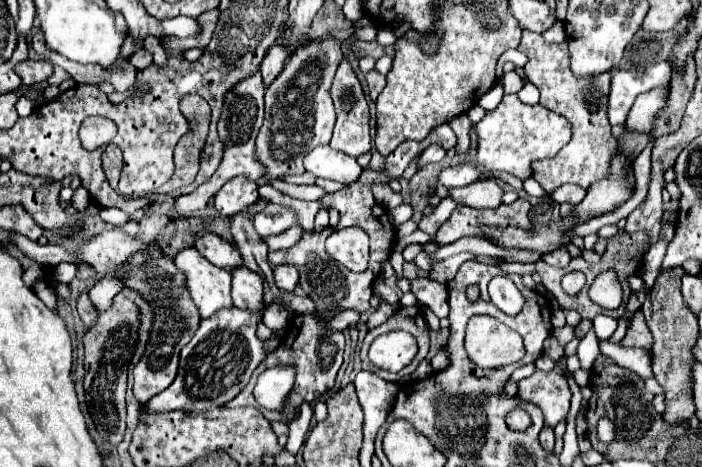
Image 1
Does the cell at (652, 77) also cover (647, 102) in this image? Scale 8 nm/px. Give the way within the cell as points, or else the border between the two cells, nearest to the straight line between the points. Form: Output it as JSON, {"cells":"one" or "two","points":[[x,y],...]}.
{"cells":"two","points":[[625,125],[628,115],[630,114],[630,109],[632,108],[632,105],[635,103],[635,100],[638,98],[638,95],[657,89],[668,89]]}

